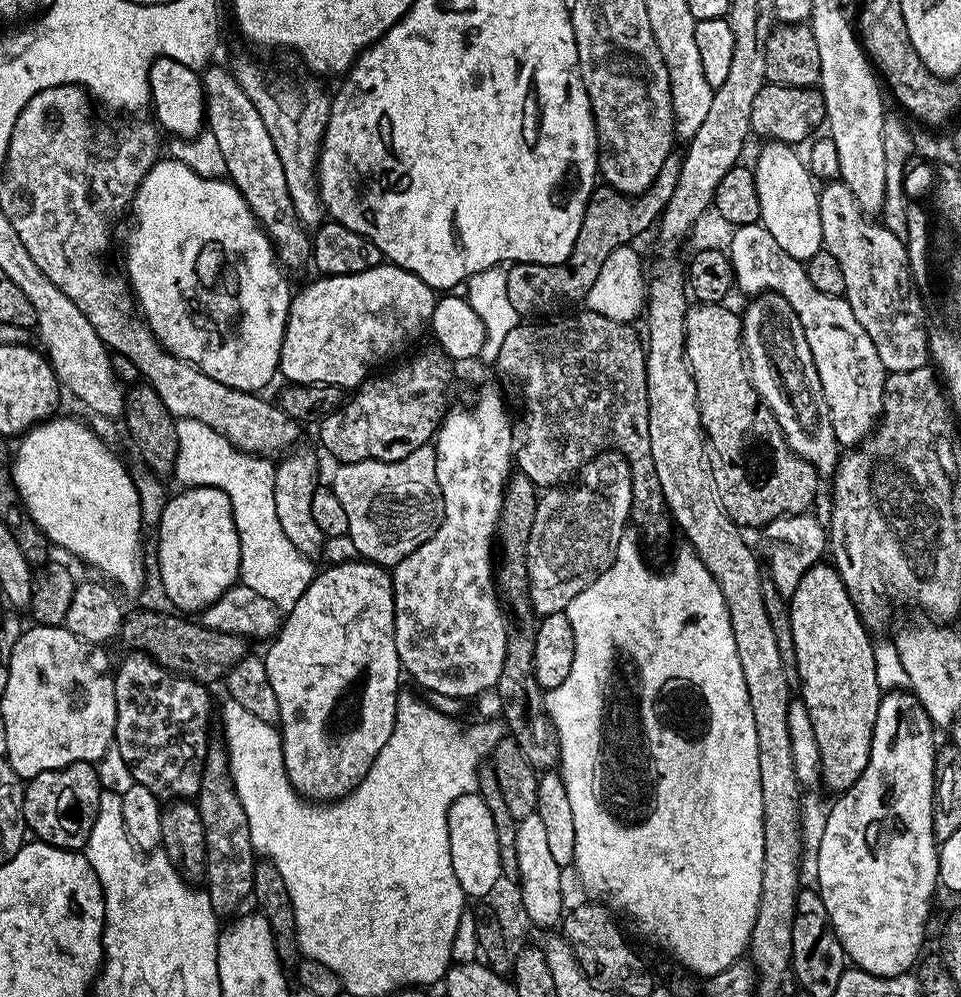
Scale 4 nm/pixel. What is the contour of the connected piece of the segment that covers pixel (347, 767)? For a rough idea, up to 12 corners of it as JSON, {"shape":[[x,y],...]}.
{"shape":[[351,559],[262,656],[286,774],[339,801],[392,739],[389,569]]}

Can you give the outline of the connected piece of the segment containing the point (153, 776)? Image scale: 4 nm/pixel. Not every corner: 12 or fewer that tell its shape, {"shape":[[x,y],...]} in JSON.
{"shape":[[143,650],[115,669],[115,734],[134,783],[195,799],[207,685]]}

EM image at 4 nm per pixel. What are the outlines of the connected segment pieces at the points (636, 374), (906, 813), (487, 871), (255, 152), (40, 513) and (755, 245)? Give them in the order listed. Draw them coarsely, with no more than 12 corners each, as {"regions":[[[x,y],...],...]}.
{"regions":[[[587,308],[520,322],[495,367],[520,380],[516,466],[559,487],[605,451],[632,515],[674,530],[650,454],[647,349]],[[885,692],[829,807],[820,897],[872,976],[921,959],[940,884],[934,725]],[[479,791],[448,806],[448,853],[465,897],[501,883],[498,830]],[[203,69],[204,114],[235,184],[285,269],[312,236],[254,102]],[[82,421],[28,429],[10,465],[48,543],[144,584],[133,473]],[[763,224],[726,245],[735,287],[790,302],[837,442],[868,439],[886,375],[843,296]]]}

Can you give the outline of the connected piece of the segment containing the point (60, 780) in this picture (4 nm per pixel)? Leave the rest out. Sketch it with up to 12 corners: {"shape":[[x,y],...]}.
{"shape":[[78,762],[27,781],[37,841],[83,849],[98,818],[97,769]]}

